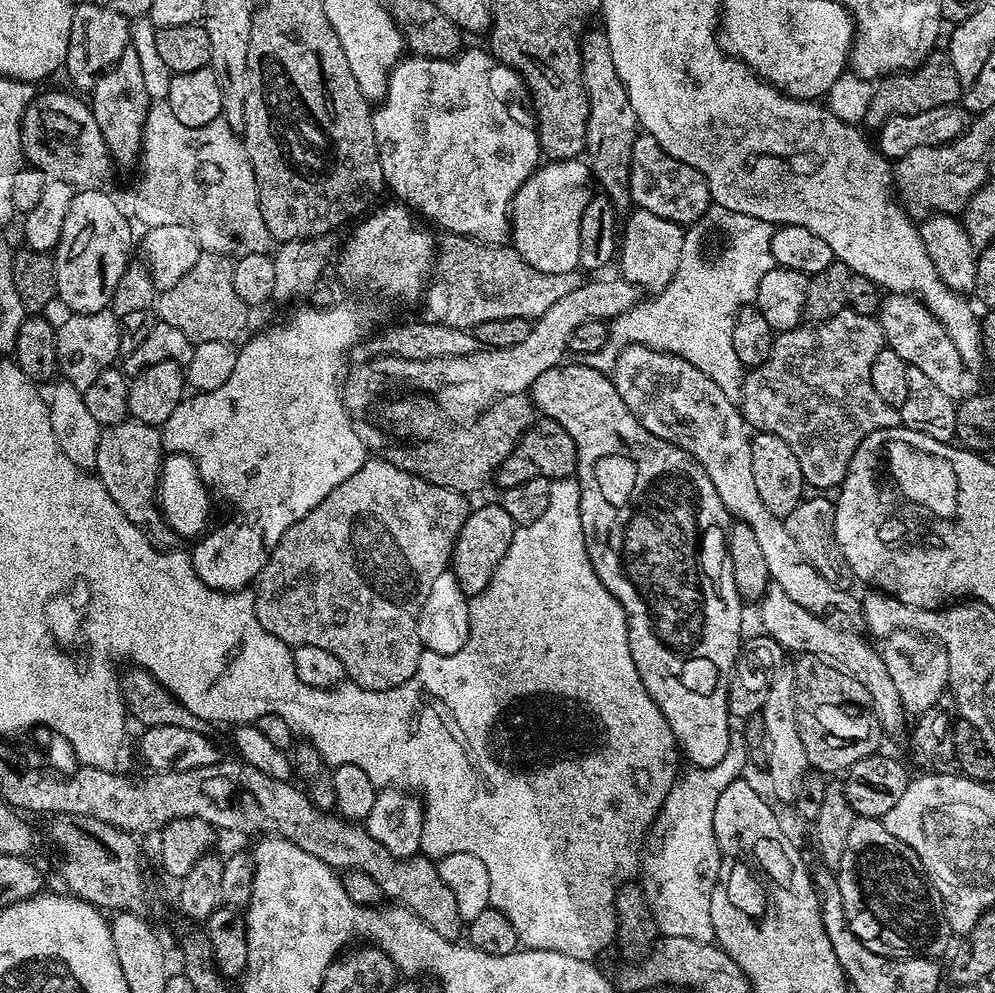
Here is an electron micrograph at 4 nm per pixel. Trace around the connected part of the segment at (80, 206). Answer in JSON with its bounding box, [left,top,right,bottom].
[54,188,134,314]

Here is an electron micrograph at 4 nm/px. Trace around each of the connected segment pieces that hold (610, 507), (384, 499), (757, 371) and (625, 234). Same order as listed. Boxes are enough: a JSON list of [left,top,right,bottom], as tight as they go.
[[530,362,744,768],[254,458,470,690],[738,307,901,490],[618,211,685,294]]

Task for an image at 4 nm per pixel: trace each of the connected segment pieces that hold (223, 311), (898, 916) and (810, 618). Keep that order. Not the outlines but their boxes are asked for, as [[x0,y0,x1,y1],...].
[[154,251,250,346],[838,818,950,958],[760,585,906,732]]

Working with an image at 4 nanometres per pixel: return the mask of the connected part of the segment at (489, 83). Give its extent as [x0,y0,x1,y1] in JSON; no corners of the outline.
[372,47,542,246]

